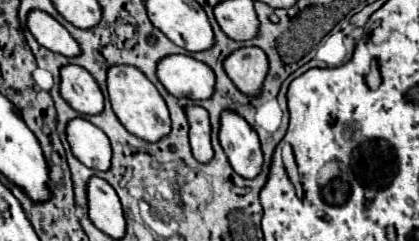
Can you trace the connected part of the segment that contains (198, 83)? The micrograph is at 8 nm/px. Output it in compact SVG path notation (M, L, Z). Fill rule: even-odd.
M190 54L164 56L156 66L156 76L162 86L178 98L204 100L214 88L214 72Z

